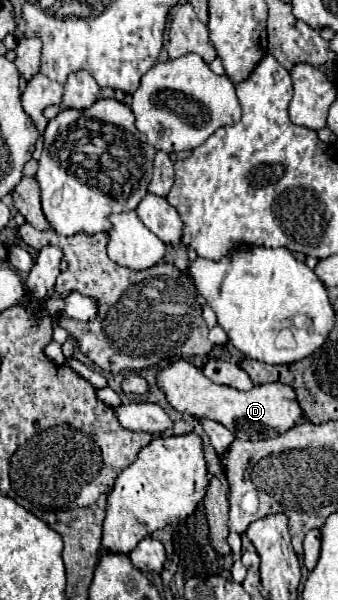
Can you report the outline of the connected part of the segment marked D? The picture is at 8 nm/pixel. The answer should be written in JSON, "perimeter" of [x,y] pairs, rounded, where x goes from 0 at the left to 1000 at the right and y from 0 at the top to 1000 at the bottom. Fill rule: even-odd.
{"perimeter":[[[521,602],[467,622],[467,642],[521,685],[657,705],[704,732],[799,732],[846,722],[858,712],[899,698],[899,685],[876,665],[870,648],[840,638],[787,638],[757,642],[740,652],[704,652],[621,635],[586,612],[550,602]]]}

